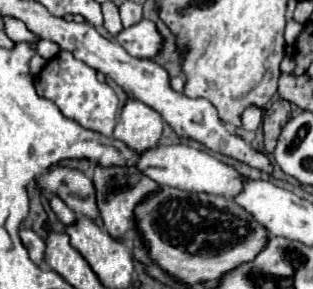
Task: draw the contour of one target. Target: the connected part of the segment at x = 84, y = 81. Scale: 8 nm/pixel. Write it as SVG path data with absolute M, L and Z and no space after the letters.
M60 50L50 62L46 62L46 66L36 76L36 92L44 98L50 98L66 118L78 122L82 128L104 136L112 136L116 126L118 96L108 84L96 78L94 68L76 60L70 52Z

